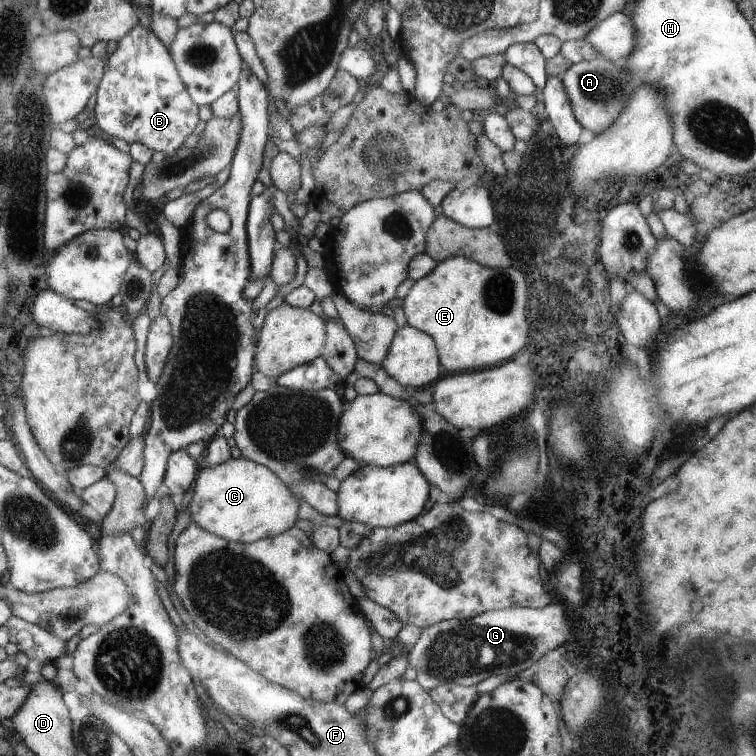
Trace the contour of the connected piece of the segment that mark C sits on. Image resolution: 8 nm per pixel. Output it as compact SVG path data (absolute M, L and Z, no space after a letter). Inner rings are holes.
M230 457L216 466L201 464L188 508L192 522L228 541L253 543L294 527L298 500L291 487L267 466L244 457Z

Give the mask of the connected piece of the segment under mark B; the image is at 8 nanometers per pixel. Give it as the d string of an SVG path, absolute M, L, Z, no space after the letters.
M135 25L117 42L116 50L107 59L107 72L97 94L94 123L109 137L122 138L130 145L144 143L154 152L171 155L194 132L198 124L198 104L183 82L168 46L152 30Z

